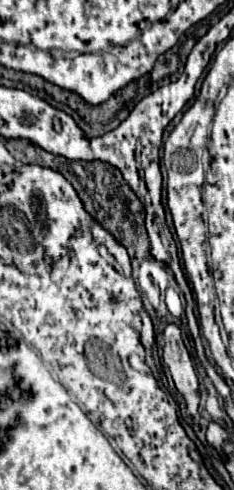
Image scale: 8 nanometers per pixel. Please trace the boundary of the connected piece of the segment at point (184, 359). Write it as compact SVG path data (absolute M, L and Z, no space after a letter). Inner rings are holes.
M168 325L164 329L164 357L162 359L172 373L178 393L184 397L187 413L190 416L196 415L200 405L198 377L196 377L192 359L182 343L180 329L176 325Z

